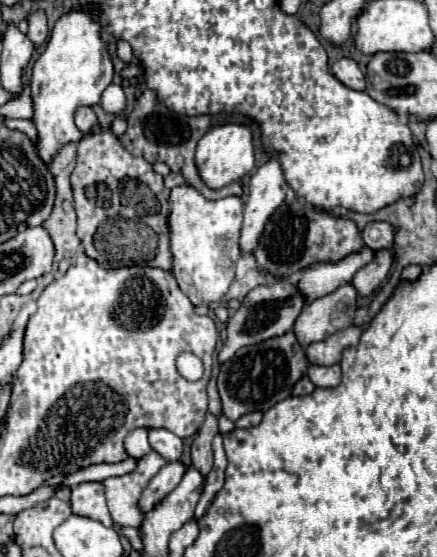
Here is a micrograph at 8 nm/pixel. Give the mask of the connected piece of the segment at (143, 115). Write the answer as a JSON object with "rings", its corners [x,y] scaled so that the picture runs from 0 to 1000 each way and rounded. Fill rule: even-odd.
{"rings":[[[334,160],[316,178],[311,178],[311,189],[302,196],[302,203],[293,206],[293,232],[288,239],[275,246],[279,260],[302,271],[302,278],[311,282],[330,282],[334,289],[343,293],[357,293],[357,289],[375,289],[394,307],[407,307],[426,318],[426,325],[449,336],[471,357],[503,357],[503,354],[517,354],[517,350],[554,350],[554,336],[549,329],[526,329],[517,336],[503,336],[503,339],[481,339],[458,311],[453,311],[453,300],[449,300],[449,289],[444,289],[444,271],[449,271],[449,260],[453,253],[462,250],[462,242],[481,232],[481,206],[471,210],[421,210],[421,206],[407,206],[398,199],[389,199],[362,174],[357,167],[348,167],[348,160]]]}

